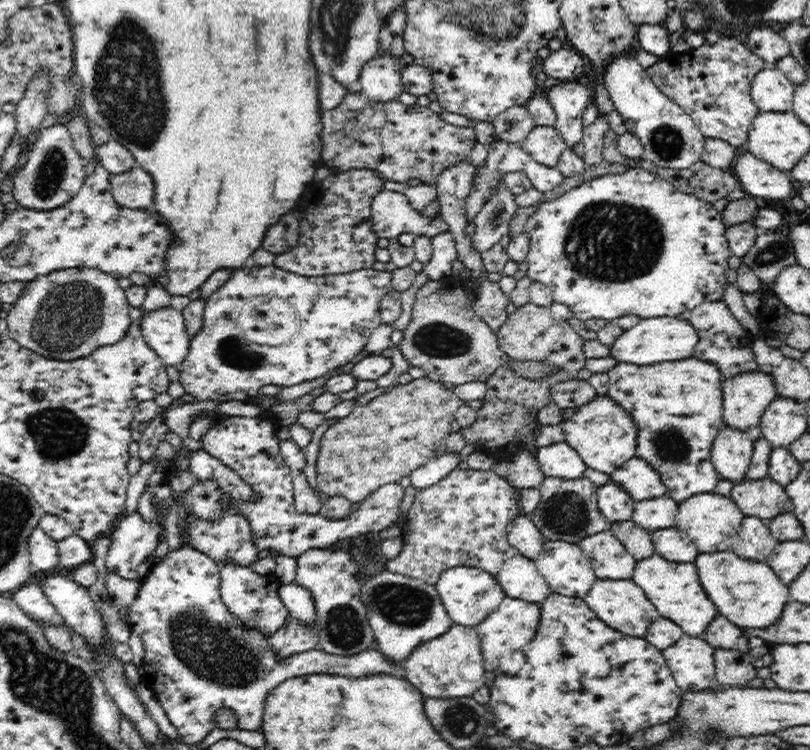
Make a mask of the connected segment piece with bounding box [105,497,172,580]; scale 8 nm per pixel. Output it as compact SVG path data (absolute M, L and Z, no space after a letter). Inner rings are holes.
M156 497L154 515L150 521L146 521L142 514L138 513L137 509L135 509L131 513L125 513L120 516L114 522L114 525L111 527L111 545L105 557L105 565L108 571L116 573L123 579L138 580L138 567L145 560L152 558L158 543L164 539L164 522L161 522L159 517L163 513L166 513L167 516L171 506Z

